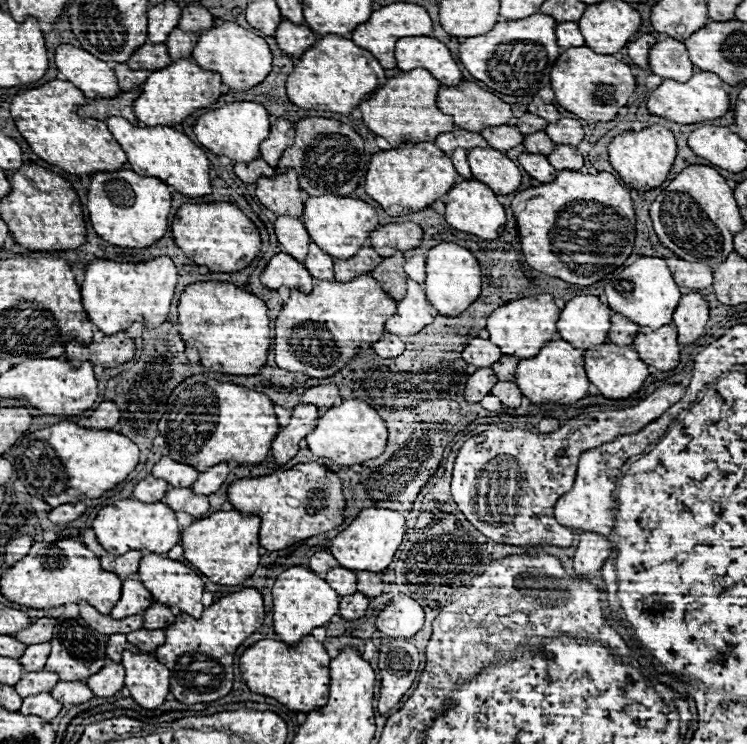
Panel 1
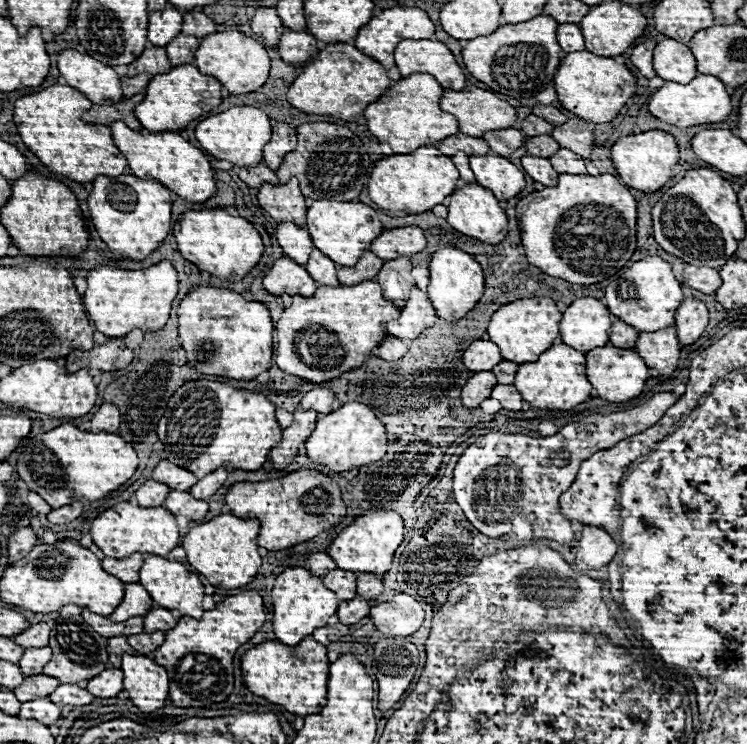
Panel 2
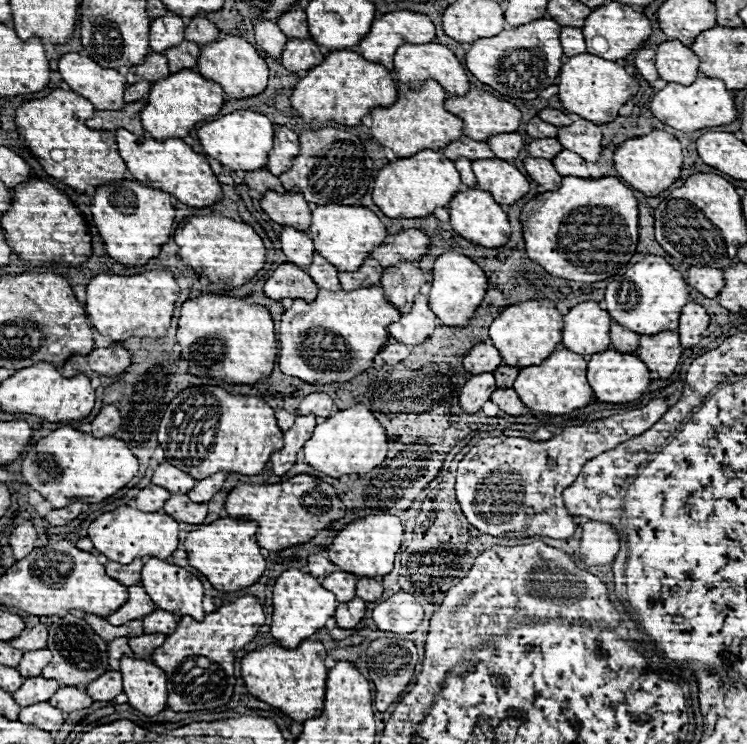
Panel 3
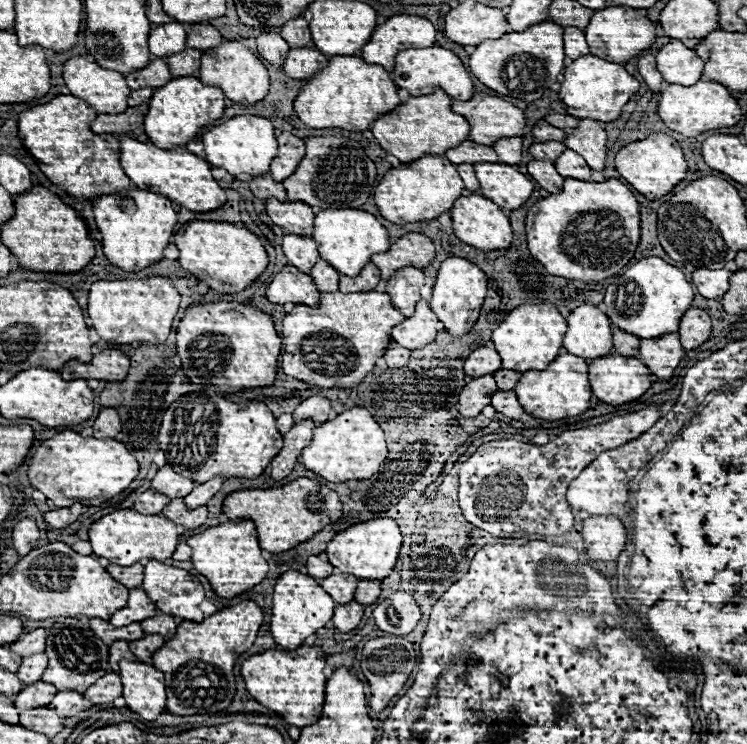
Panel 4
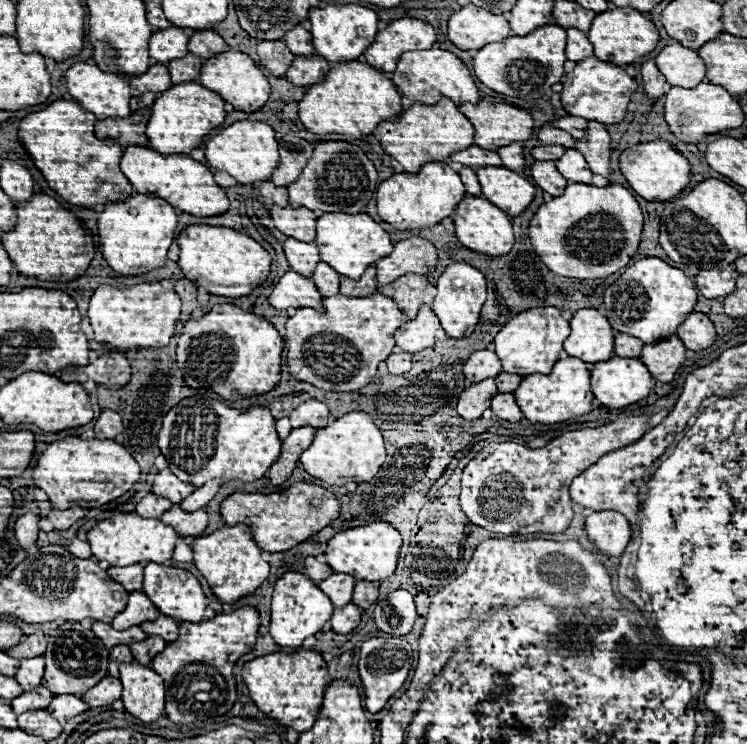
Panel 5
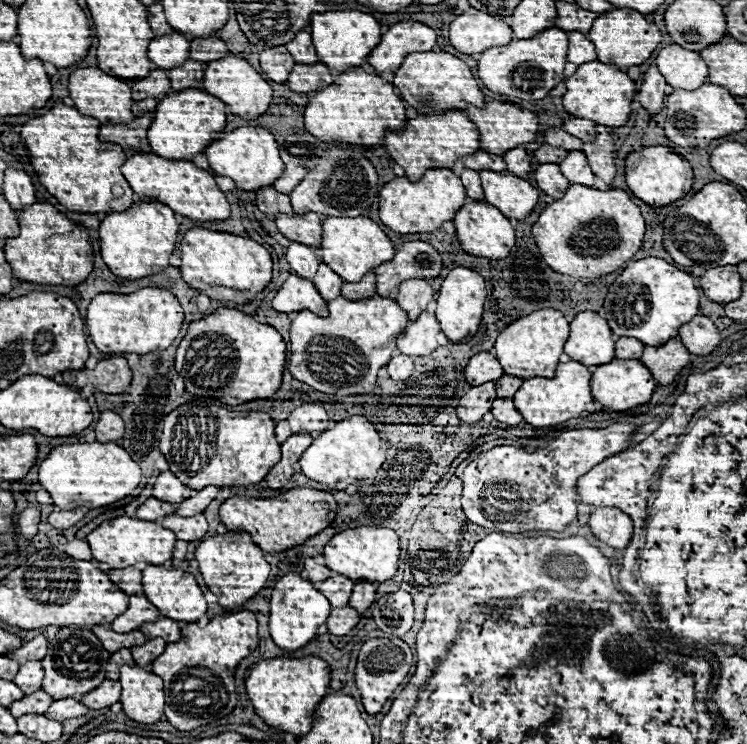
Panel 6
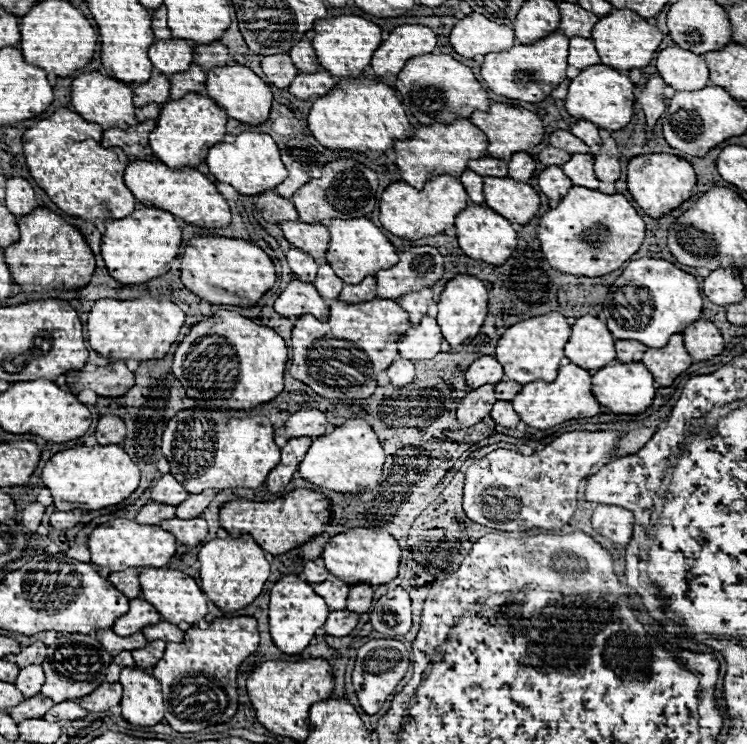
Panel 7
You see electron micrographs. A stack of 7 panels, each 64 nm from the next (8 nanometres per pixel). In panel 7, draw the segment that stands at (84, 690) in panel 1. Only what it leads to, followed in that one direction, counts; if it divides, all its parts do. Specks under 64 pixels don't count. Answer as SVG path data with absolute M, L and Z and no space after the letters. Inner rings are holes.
M66 700L66 702L54 704L44 718L46 718L46 720L54 720L54 722L58 722L58 720L80 720L80 718L84 718L86 714L88 714L88 712L86 712L84 708L80 708L78 702Z

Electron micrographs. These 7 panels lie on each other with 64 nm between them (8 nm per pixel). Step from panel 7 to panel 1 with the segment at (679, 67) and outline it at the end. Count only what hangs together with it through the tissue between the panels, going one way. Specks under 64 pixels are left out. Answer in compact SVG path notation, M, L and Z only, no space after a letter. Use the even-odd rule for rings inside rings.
M666 38L656 42L648 54L648 66L654 74L662 76L664 80L678 80L686 82L692 76L692 62L682 42L674 38Z

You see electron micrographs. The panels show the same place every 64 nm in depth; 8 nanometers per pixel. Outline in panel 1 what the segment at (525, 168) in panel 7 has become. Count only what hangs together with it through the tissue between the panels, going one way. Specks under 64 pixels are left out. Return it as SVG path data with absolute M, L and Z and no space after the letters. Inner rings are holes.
M490 126L490 128L482 128L480 132L488 144L500 152L506 152L518 144L522 144L524 134L520 134L516 128L512 126Z

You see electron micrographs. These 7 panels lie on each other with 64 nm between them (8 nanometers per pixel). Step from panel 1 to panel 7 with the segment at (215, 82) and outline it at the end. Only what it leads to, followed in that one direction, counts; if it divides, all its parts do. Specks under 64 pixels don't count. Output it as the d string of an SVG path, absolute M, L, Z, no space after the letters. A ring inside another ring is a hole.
M190 92L180 100L168 100L160 108L156 128L150 132L150 146L154 150L154 156L170 168L182 168L182 166L196 168L206 158L210 146L224 140L226 120L228 114L224 112L224 108L220 108L208 96Z

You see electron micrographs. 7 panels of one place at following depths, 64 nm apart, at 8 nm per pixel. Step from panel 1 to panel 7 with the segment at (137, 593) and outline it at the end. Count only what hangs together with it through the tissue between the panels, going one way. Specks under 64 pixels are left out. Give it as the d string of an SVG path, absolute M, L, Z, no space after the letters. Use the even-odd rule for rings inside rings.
M138 598L138 600L130 600L130 610L114 622L112 630L118 636L130 636L134 632L140 632L144 626L150 626L156 622L160 622L158 612L154 612L154 608L146 604L146 600Z

